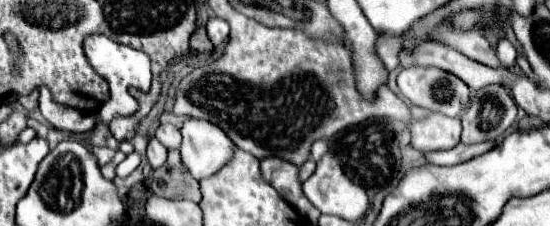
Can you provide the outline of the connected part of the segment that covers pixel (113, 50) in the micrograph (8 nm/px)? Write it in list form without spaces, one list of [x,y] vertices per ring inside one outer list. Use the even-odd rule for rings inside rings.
[[[86,35],[84,37],[84,55],[88,59],[88,63],[92,65],[92,69],[108,81],[108,87],[110,87],[110,101],[106,101],[98,113],[96,113],[96,125],[108,125],[114,117],[130,117],[138,111],[138,103],[136,99],[128,93],[128,87],[133,86],[142,92],[147,92],[151,85],[147,85],[147,78],[152,77],[152,69],[150,69],[150,57],[144,53],[144,51],[136,51],[132,47],[126,47],[126,45],[120,45],[104,35]],[[140,81],[143,84],[137,83],[130,85],[130,83],[136,83]]]

